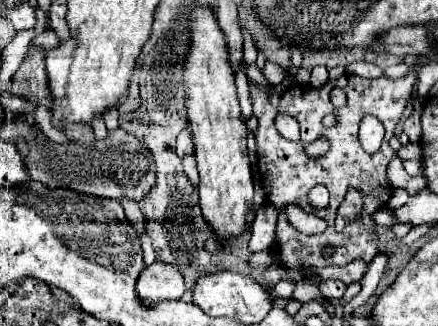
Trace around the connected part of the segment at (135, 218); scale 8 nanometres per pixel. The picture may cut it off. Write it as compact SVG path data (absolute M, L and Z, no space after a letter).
M126 198L121 200L120 202L125 210L125 214L128 220L132 224L134 224L134 226L136 227L137 233L140 234L142 231L143 216L138 206L138 203L134 202L133 200L126 199Z

